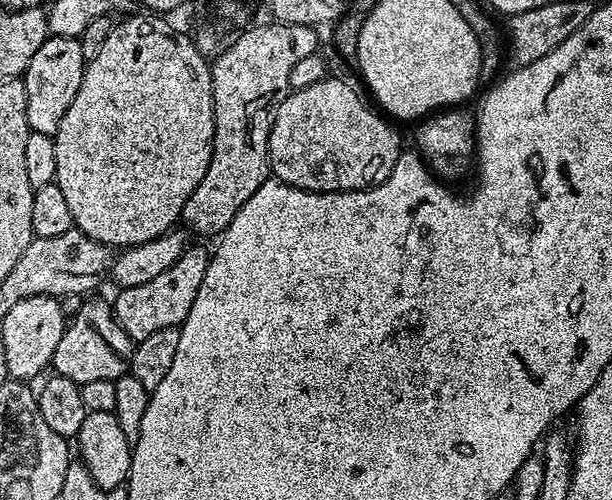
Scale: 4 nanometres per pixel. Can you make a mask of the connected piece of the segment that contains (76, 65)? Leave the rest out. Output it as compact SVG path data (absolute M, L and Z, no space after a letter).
M47 36L40 51L36 51L36 55L32 55L32 63L28 63L24 74L28 91L30 132L43 133L49 137L54 136L54 132L60 127L60 119L64 119L64 111L68 111L68 107L72 107L72 99L76 99L76 91L80 91L86 62L79 38Z

